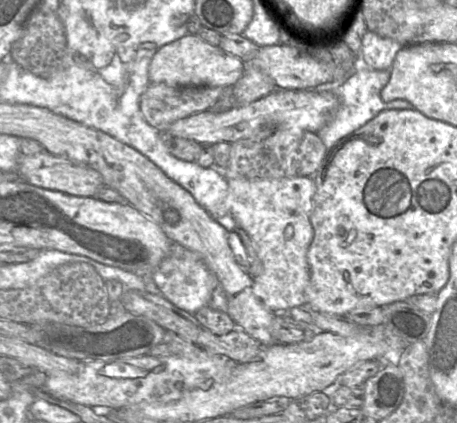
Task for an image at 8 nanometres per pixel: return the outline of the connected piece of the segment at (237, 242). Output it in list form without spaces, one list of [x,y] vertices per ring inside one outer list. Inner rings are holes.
[[[239,227],[228,233],[228,243],[236,263],[253,278],[262,272],[262,262],[249,235]]]

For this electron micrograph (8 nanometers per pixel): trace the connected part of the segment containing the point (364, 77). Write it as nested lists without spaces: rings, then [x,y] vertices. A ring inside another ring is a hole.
[[[358,66],[352,74],[334,90],[339,100],[339,108],[334,117],[317,133],[328,150],[333,149],[343,138],[364,126],[383,110],[413,110],[412,104],[405,100],[397,99],[384,102],[381,98],[381,90],[386,86],[390,78],[389,70],[372,70]]]

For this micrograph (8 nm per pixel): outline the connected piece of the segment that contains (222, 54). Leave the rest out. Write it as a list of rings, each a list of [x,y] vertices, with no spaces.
[[[197,35],[184,37],[159,48],[149,65],[150,83],[162,83],[171,87],[230,87],[243,75],[246,64],[239,58],[213,46]]]

